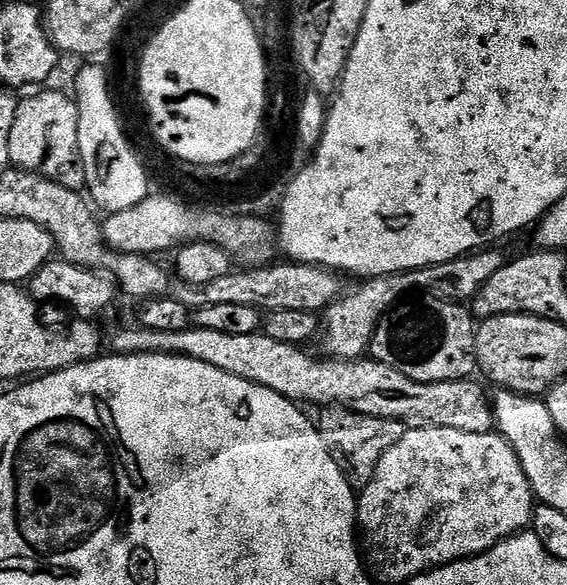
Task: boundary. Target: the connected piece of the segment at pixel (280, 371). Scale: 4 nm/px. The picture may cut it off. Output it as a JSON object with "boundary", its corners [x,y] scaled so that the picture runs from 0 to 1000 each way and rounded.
{"boundary":[[[245,557],[219,561],[198,581],[196,600],[205,605],[235,609],[245,602],[284,602],[302,609],[333,609],[349,619],[370,619],[370,626],[384,626],[384,632],[399,632],[399,639],[413,639],[420,646],[434,646],[450,656],[469,660],[506,684],[529,694],[598,694],[616,697],[631,708],[653,708],[660,715],[700,718],[704,725],[721,732],[778,732],[780,735],[822,735],[822,742],[850,742],[869,737],[871,691],[854,672],[850,658],[840,646],[795,650],[794,653],[730,653],[730,646],[716,646],[695,626],[681,626],[654,612],[633,615],[589,615],[549,609],[534,593],[483,585],[483,578],[464,571],[392,571],[384,564],[363,564],[335,557],[328,564],[302,568],[300,564],[257,564]]]}

